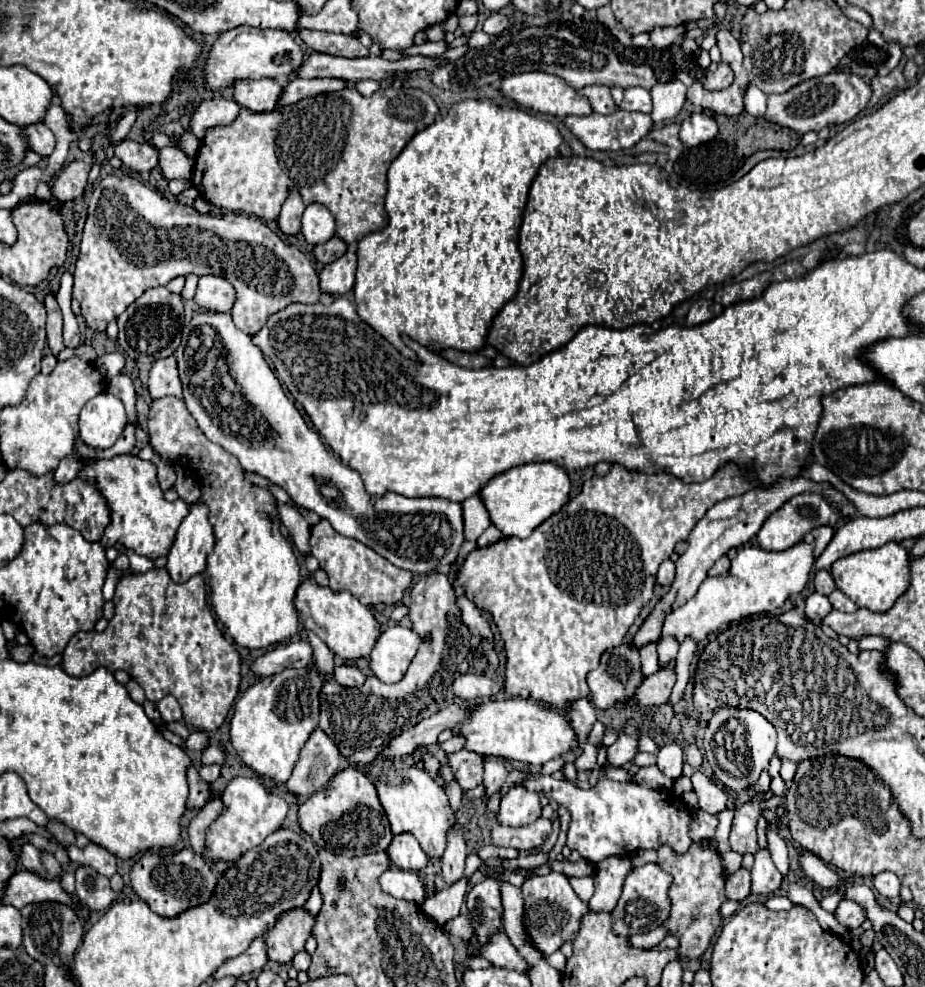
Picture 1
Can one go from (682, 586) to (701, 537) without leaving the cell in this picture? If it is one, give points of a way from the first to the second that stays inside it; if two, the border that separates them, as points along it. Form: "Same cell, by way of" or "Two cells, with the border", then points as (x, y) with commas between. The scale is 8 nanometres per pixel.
Same cell, by way of (688, 562)

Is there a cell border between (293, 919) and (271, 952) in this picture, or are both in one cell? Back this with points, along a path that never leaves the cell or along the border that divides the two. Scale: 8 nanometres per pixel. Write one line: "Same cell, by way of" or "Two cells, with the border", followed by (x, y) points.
Same cell, by way of (274, 953)

